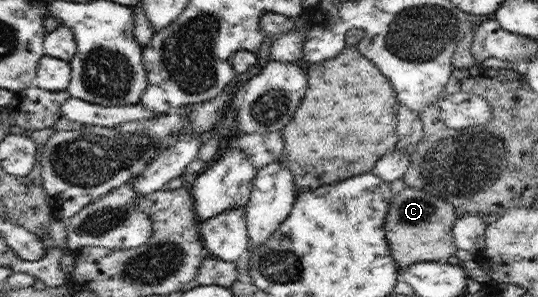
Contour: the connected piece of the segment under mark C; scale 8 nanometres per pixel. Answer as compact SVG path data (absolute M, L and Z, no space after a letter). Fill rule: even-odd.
M406 187L399 194L395 194L384 226L392 256L399 270L411 266L416 261L443 262L454 255L457 246L454 244L452 227L458 218L452 204L427 192Z

